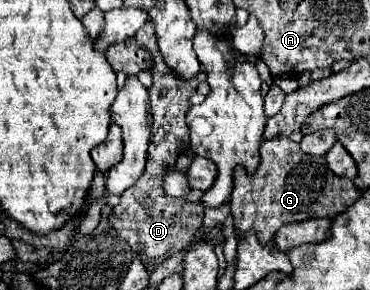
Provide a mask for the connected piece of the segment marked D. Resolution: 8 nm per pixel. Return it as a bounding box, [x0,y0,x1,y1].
[109,21,205,257]

